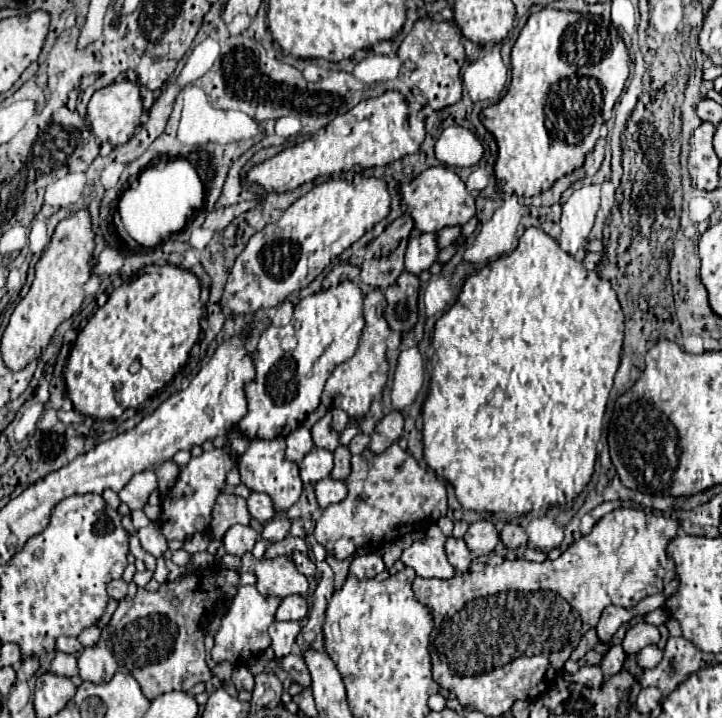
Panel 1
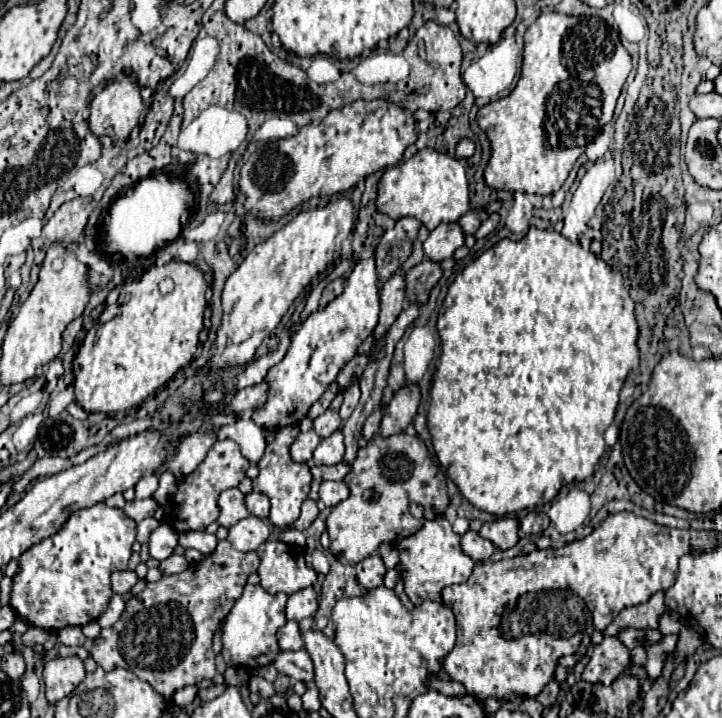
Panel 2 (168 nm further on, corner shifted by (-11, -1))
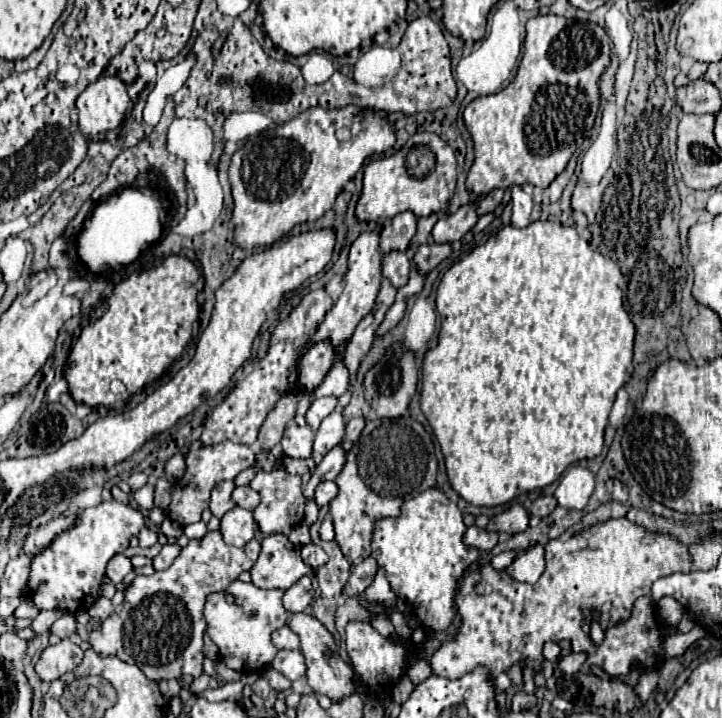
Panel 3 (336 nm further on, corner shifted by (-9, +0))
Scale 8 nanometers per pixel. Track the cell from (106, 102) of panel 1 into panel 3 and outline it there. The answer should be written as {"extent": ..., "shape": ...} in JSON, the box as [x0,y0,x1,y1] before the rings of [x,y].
{"extent":[76,77,128,137],"shape":[[[100,77],[90,83],[86,91],[76,101],[78,107],[78,127],[84,135],[92,137],[96,133],[108,133],[122,125],[128,107],[128,87],[118,77]]]}

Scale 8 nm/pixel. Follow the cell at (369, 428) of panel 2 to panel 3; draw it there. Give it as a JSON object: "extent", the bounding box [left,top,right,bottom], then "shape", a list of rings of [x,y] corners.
{"extent":[346,417,366,441],"shape":[[[354,417],[354,419],[350,419],[348,425],[346,425],[346,439],[348,439],[348,441],[356,441],[356,439],[360,437],[364,425],[366,425],[366,419],[364,419],[364,417]]]}

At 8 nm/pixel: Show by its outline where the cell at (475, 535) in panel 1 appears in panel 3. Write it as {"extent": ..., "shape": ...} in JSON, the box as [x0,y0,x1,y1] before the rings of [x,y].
{"extent":[486,505,528,535],"shape":[[[512,505],[510,509],[502,511],[500,515],[492,517],[486,531],[496,531],[496,533],[508,533],[508,535],[516,535],[522,533],[528,527],[528,513],[522,505]]]}

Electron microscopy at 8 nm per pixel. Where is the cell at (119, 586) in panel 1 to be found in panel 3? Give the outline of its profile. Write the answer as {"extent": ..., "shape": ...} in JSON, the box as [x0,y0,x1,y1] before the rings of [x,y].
{"extent":[106,555,132,583],"shape":[[[114,555],[114,559],[110,559],[106,575],[110,577],[112,583],[122,583],[124,577],[132,571],[132,563],[126,555]]]}

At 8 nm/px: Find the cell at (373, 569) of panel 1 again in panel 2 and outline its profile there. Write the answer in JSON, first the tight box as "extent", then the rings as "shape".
{"extent":[356,552,386,590],"shape":[[[376,552],[368,558],[364,558],[360,564],[356,564],[356,580],[366,590],[382,586],[384,574],[386,574],[384,562],[382,562],[380,554],[376,554]]]}

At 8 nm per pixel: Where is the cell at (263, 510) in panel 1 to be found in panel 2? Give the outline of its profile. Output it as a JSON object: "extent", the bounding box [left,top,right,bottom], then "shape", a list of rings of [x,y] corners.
{"extent":[246,492,270,518],"shape":[[[248,492],[246,498],[246,508],[250,510],[250,514],[258,516],[258,518],[266,518],[270,514],[270,498],[264,496],[264,494],[258,494],[258,492]]]}

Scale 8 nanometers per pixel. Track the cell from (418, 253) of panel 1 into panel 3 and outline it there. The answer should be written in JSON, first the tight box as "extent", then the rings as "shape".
{"extent":[432,203,476,243],"shape":[[[476,203],[464,205],[456,213],[438,219],[438,223],[432,229],[432,239],[434,243],[456,243],[476,225],[476,221]]]}

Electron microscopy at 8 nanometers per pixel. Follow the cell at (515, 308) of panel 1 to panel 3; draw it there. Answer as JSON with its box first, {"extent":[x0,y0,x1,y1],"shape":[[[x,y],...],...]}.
{"extent":[420,221,634,507],"shape":[[[536,221],[524,229],[508,225],[444,273],[436,295],[436,311],[440,313],[442,323],[438,333],[438,345],[424,355],[420,409],[440,443],[450,485],[464,501],[476,507],[506,505],[520,495],[552,485],[568,465],[582,459],[594,459],[602,453],[604,429],[612,403],[616,399],[616,391],[626,385],[634,371],[634,323],[630,321],[630,315],[624,309],[624,295],[620,289],[622,281],[624,277],[616,261],[594,251],[588,241],[576,233],[576,229],[562,227],[552,221]]]}

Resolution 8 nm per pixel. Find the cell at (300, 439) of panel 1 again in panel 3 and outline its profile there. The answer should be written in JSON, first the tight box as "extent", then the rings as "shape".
{"extent":[282,425,314,459],"shape":[[[288,425],[282,437],[282,451],[288,457],[300,457],[306,459],[312,455],[312,441],[314,441],[314,431],[306,425],[306,427],[298,427],[298,425]]]}

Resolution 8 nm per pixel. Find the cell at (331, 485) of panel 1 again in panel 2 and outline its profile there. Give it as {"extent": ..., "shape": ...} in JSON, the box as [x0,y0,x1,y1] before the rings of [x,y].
{"extent":[320,482,348,506],"shape":[[[322,482],[320,484],[320,500],[324,506],[336,506],[338,502],[348,498],[348,486],[344,482]]]}

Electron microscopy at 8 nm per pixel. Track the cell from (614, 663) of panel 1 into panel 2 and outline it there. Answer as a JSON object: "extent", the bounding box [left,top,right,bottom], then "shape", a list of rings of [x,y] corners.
{"extent":[582,636,630,684],"shape":[[[608,636],[604,638],[602,644],[594,646],[594,654],[590,658],[590,662],[586,664],[584,672],[582,672],[582,680],[595,684],[597,682],[601,684],[612,684],[630,664],[630,650],[616,638],[616,636]]]}

